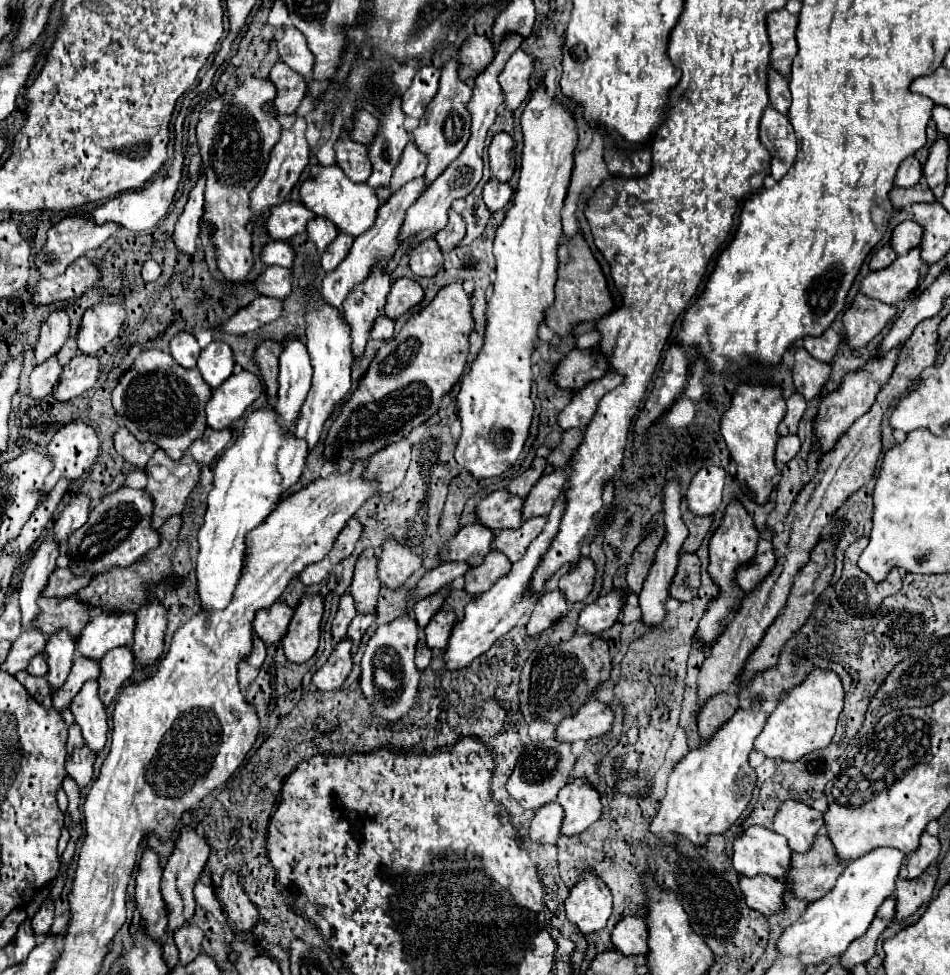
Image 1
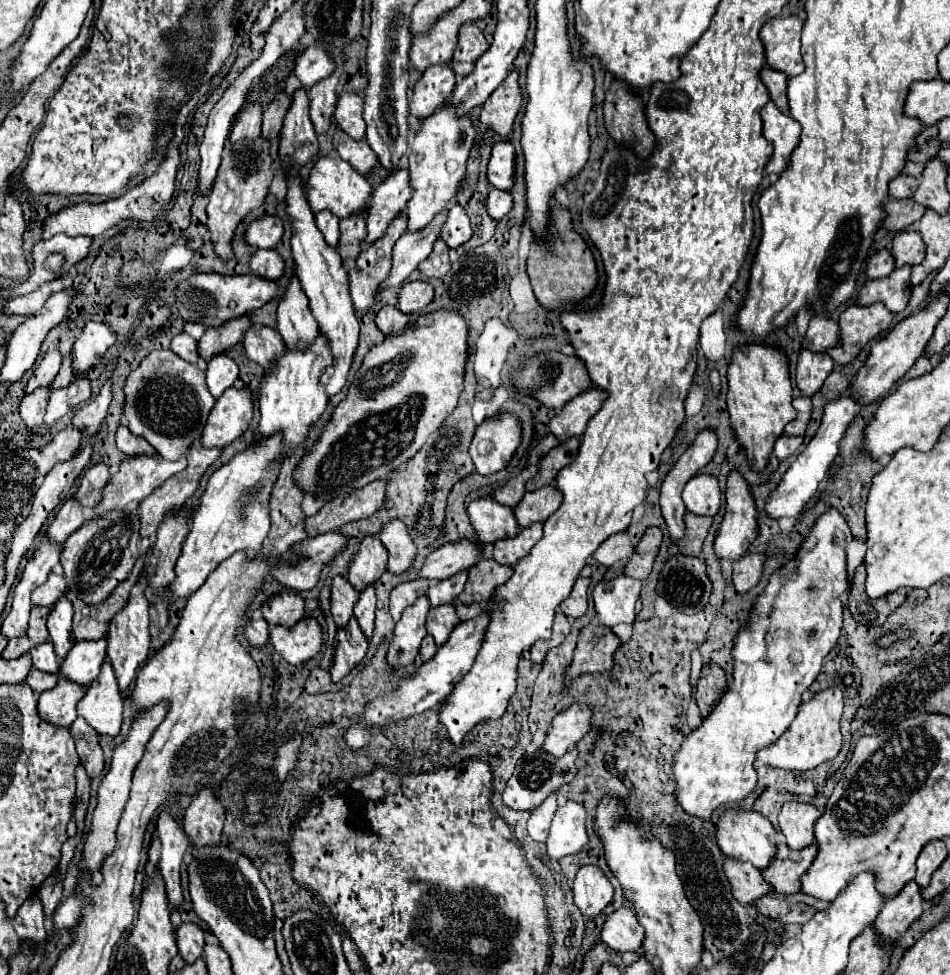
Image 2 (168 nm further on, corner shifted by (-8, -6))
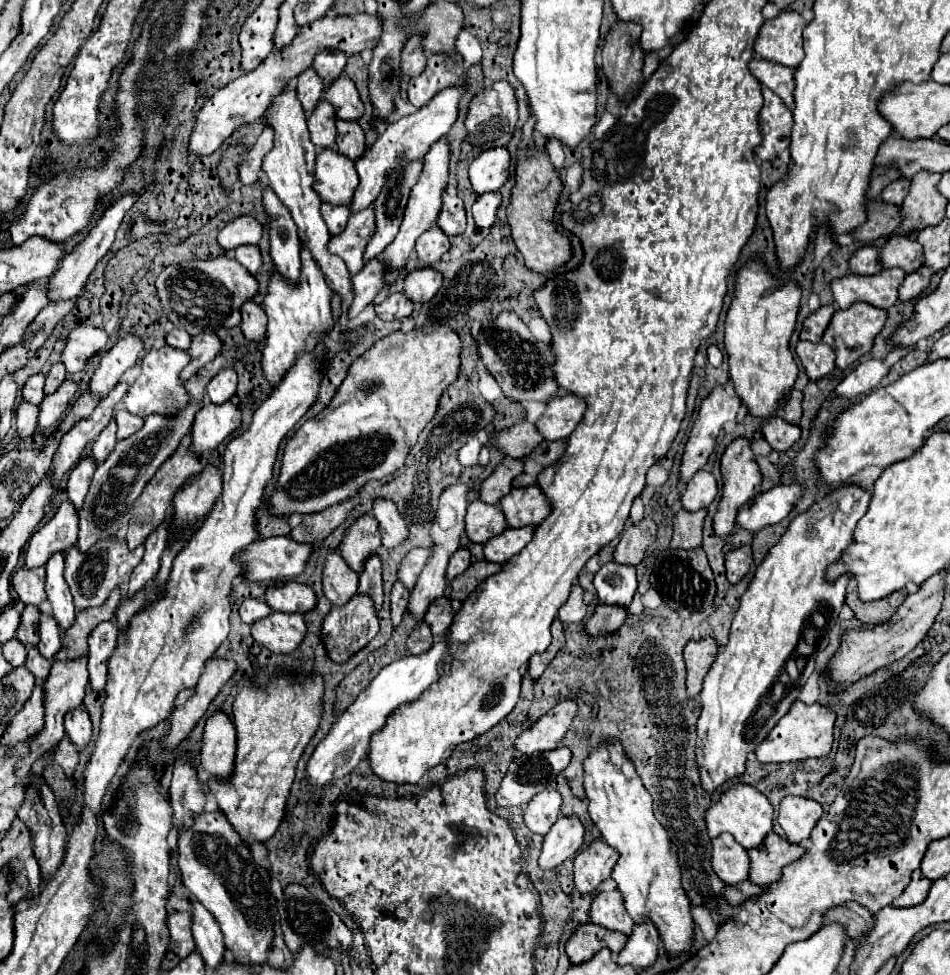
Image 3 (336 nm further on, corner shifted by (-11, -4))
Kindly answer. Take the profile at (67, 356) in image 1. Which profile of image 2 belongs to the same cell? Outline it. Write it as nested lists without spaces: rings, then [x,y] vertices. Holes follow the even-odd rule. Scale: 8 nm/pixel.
[[[66,356],[66,358],[62,360],[62,366],[60,366],[58,376],[54,378],[54,382],[52,382],[50,386],[52,386],[52,388],[68,386],[72,380],[74,380],[74,372],[72,372],[72,358],[70,358],[70,356]]]

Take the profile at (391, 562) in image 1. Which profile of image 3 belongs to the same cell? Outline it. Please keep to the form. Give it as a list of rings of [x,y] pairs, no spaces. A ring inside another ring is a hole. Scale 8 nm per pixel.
[[[375,500],[373,516],[379,522],[383,546],[387,550],[393,550],[393,548],[401,546],[409,538],[407,524],[401,518],[401,514],[397,512],[397,506],[393,502],[389,502],[389,500]]]

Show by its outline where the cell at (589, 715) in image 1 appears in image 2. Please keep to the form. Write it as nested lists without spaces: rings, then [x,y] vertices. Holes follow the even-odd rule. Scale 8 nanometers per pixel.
[[[574,702],[562,712],[558,712],[552,720],[552,730],[548,730],[542,750],[552,756],[564,756],[566,750],[574,748],[576,742],[590,730],[592,710],[586,704]]]

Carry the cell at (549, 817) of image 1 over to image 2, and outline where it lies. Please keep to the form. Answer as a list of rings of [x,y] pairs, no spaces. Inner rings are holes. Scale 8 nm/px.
[[[550,794],[542,802],[542,806],[538,806],[538,808],[534,808],[534,812],[530,812],[530,818],[528,818],[528,834],[536,842],[546,842],[554,812],[556,812],[556,794]]]

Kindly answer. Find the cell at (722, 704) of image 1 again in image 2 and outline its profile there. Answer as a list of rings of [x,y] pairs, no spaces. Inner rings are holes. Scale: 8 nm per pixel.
[[[714,662],[706,664],[700,672],[700,680],[696,684],[696,692],[694,692],[694,698],[696,698],[696,704],[700,708],[700,714],[706,716],[714,702],[720,698],[720,694],[724,692],[726,688],[726,674],[720,666],[716,666]]]

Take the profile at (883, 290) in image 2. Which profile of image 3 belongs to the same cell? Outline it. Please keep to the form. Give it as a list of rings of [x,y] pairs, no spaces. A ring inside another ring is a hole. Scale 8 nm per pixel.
[[[889,268],[873,276],[849,274],[831,282],[839,308],[849,308],[853,302],[869,302],[877,308],[891,308],[899,300],[899,286],[905,280],[901,268]]]

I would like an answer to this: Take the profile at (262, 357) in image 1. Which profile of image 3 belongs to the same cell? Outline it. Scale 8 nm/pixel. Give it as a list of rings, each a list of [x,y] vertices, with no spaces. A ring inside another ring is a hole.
[[[251,300],[241,306],[241,332],[249,342],[263,342],[265,340],[265,326],[267,326],[267,314],[261,306],[253,304]]]

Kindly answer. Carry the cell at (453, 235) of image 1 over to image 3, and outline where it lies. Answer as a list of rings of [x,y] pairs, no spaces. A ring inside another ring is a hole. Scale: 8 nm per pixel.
[[[445,192],[443,196],[443,208],[441,216],[437,218],[437,226],[447,234],[447,236],[459,236],[467,228],[467,216],[463,208],[463,200],[459,196],[449,196]]]

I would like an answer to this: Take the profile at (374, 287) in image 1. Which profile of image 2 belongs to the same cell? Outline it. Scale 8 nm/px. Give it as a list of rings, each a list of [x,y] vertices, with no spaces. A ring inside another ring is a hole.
[[[398,214],[382,238],[364,248],[350,274],[350,294],[358,314],[368,314],[378,298],[378,284],[388,276],[392,264],[392,246],[406,232],[406,214]]]

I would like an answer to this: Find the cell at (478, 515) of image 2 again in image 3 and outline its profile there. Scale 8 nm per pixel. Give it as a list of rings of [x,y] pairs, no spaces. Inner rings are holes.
[[[473,500],[467,506],[465,530],[471,542],[485,544],[493,536],[499,536],[501,532],[505,532],[505,528],[507,528],[507,520],[499,506],[489,506],[481,500]]]

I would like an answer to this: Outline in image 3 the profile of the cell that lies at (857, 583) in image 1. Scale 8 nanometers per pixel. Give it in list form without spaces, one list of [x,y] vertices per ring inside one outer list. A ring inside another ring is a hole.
[[[851,586],[847,590],[847,606],[855,612],[855,618],[861,620],[863,624],[877,624],[877,622],[887,622],[893,612],[903,604],[903,600],[907,598],[907,592],[905,588],[893,592],[891,596],[887,598],[881,598],[877,602],[863,602],[859,600],[859,594],[857,590]]]

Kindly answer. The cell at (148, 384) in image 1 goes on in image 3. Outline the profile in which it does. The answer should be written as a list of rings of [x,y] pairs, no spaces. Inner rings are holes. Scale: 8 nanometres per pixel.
[[[173,328],[167,334],[167,344],[161,348],[149,350],[141,360],[141,376],[135,380],[135,384],[131,386],[131,390],[127,392],[127,396],[123,400],[127,410],[133,416],[139,416],[139,418],[147,418],[151,414],[161,414],[167,418],[179,416],[179,412],[191,404],[191,396],[189,396],[183,380],[179,378],[179,372],[191,362],[191,356],[187,352],[181,352],[181,350],[189,350],[191,336],[181,328]],[[167,344],[173,348],[169,348]]]

